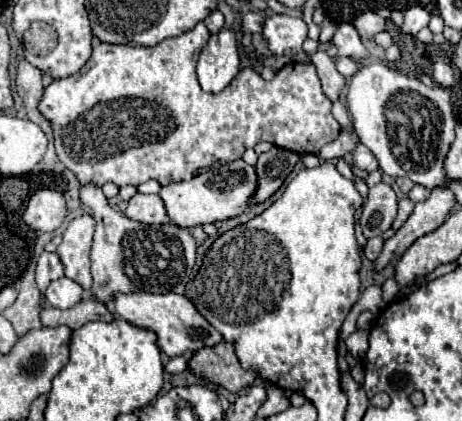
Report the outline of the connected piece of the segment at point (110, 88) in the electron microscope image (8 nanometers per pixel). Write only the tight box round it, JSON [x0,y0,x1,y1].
[37,22,341,186]

